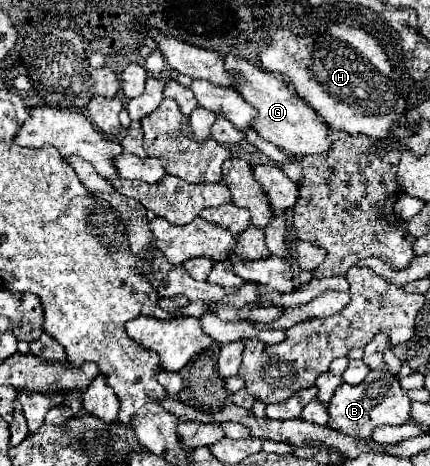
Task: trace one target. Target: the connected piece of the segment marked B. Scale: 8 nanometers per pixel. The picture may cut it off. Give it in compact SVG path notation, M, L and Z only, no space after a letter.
M366 377L360 385L342 385L334 399L328 403L328 427L354 435L356 439L370 439L372 431L380 425L402 425L410 419L410 399L400 389L398 379L390 377Z

